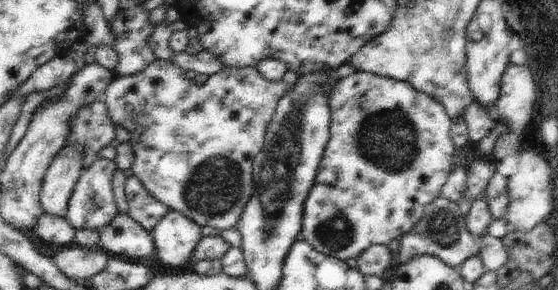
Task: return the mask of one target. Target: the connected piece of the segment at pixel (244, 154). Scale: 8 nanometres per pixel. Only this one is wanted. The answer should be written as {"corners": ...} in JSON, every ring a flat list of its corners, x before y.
{"corners":[[154,59,150,65,146,65,146,69,142,69,140,73,134,73,134,75,126,75,126,77,116,77,108,89,102,93,102,101,106,103,108,107,108,113,110,113,110,119,118,125,122,125,122,129,126,129,126,133,130,133,130,145,132,145,132,151,134,151,134,161,132,161,132,167,130,171,134,173,134,177,138,177,144,185,144,189,156,197,160,203,164,203,170,211,176,211,176,213,182,213,184,217,188,217,190,221,194,221,196,225,204,227,212,227,212,229,234,229,234,225,238,223,246,203,250,201,252,197,252,159,260,153,260,149,264,147,264,137,266,137,266,129,274,117,274,111,278,107,278,101,282,101,282,97,288,93,290,89,290,83,292,83,292,77,294,73,286,73,284,79,276,81,276,83,270,83,266,77,262,77,262,73,258,73,258,69,240,69,240,71,234,71,234,69,220,69,218,73,210,75,208,81,204,81,202,85,196,85,194,81,186,79,184,77,184,71,178,69,174,63,168,63,168,61,162,61,162,59]]}

